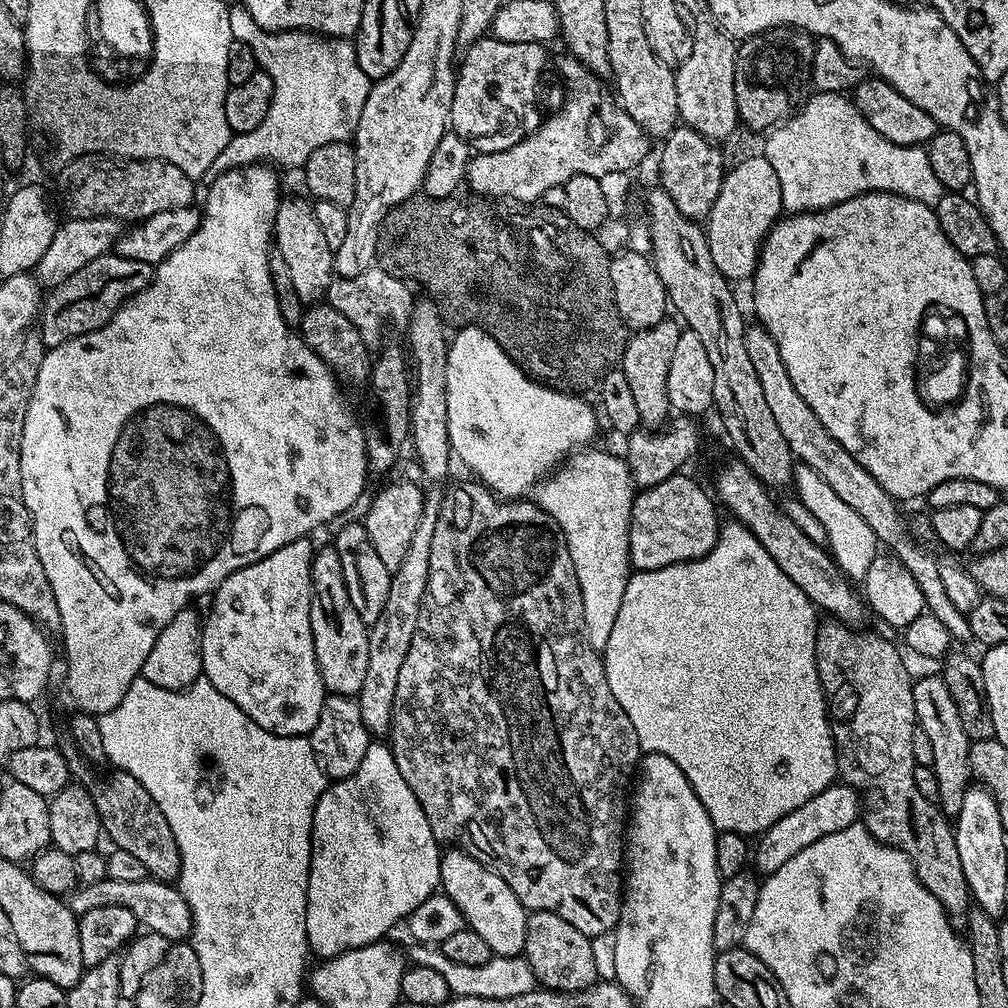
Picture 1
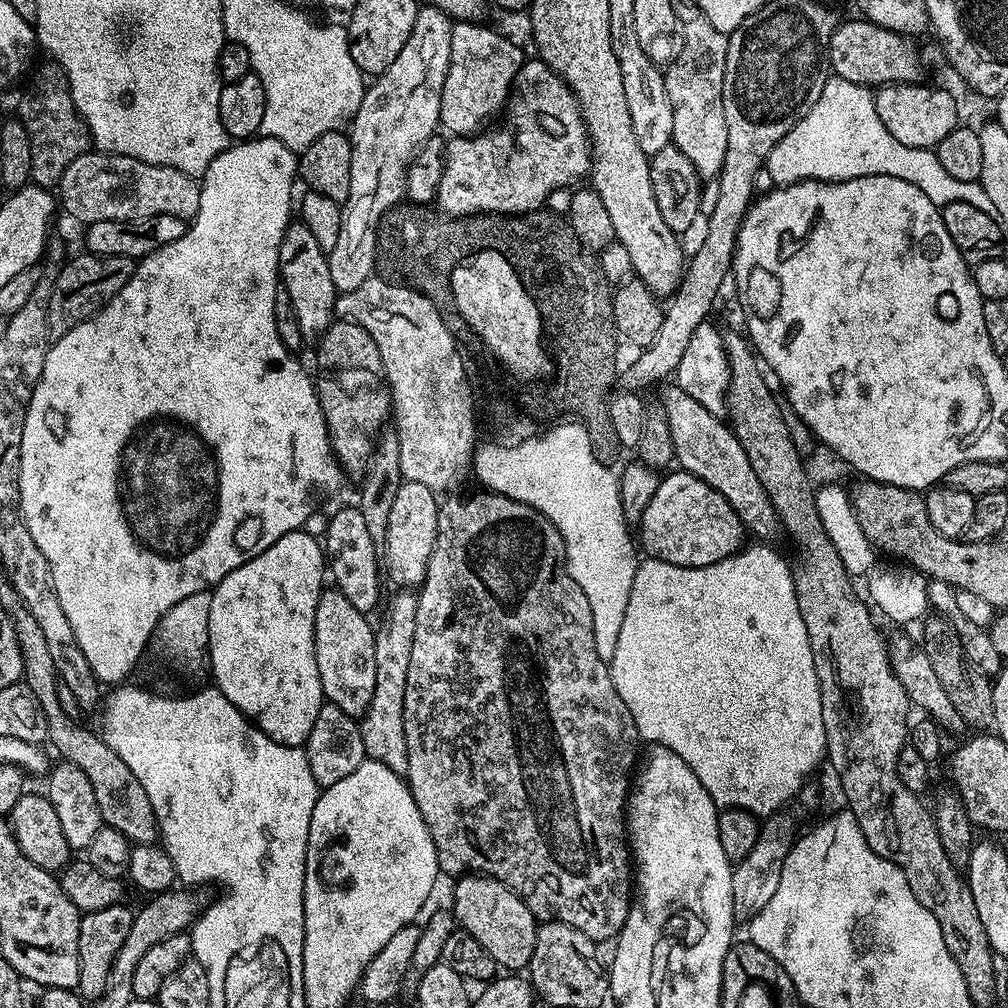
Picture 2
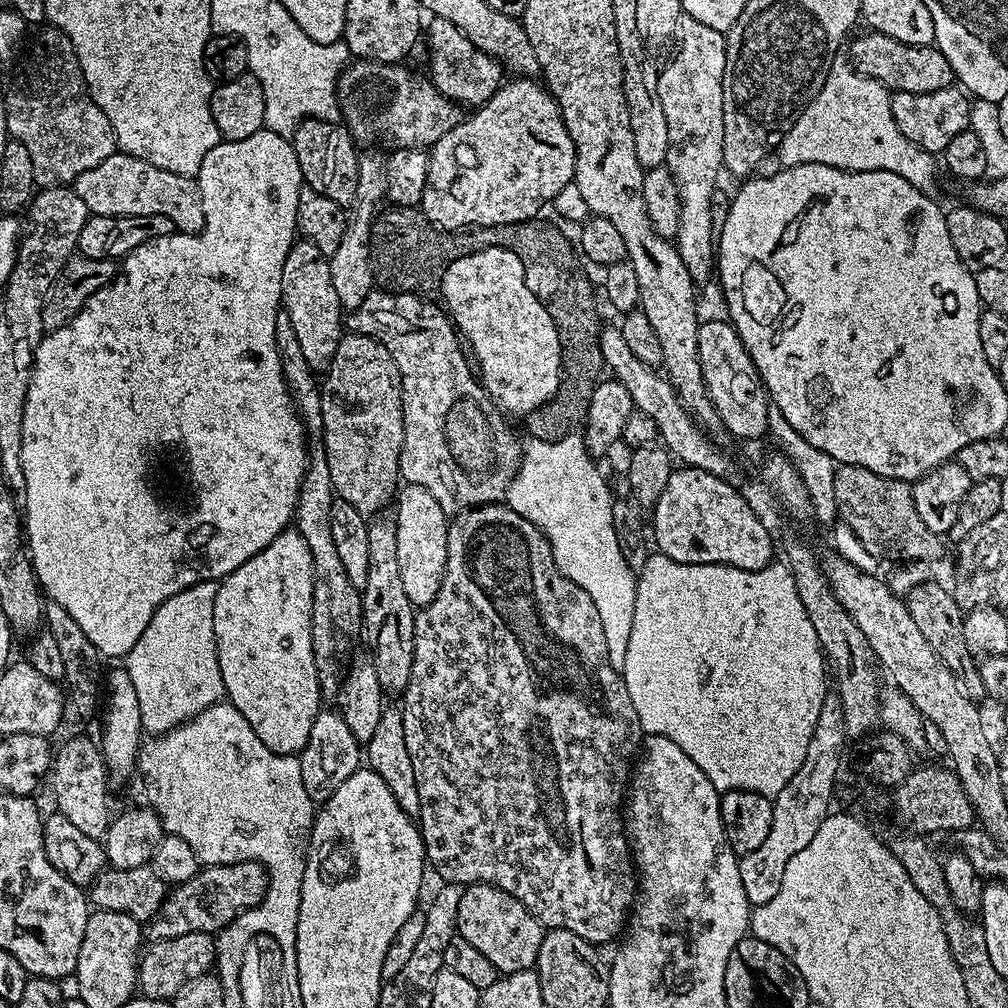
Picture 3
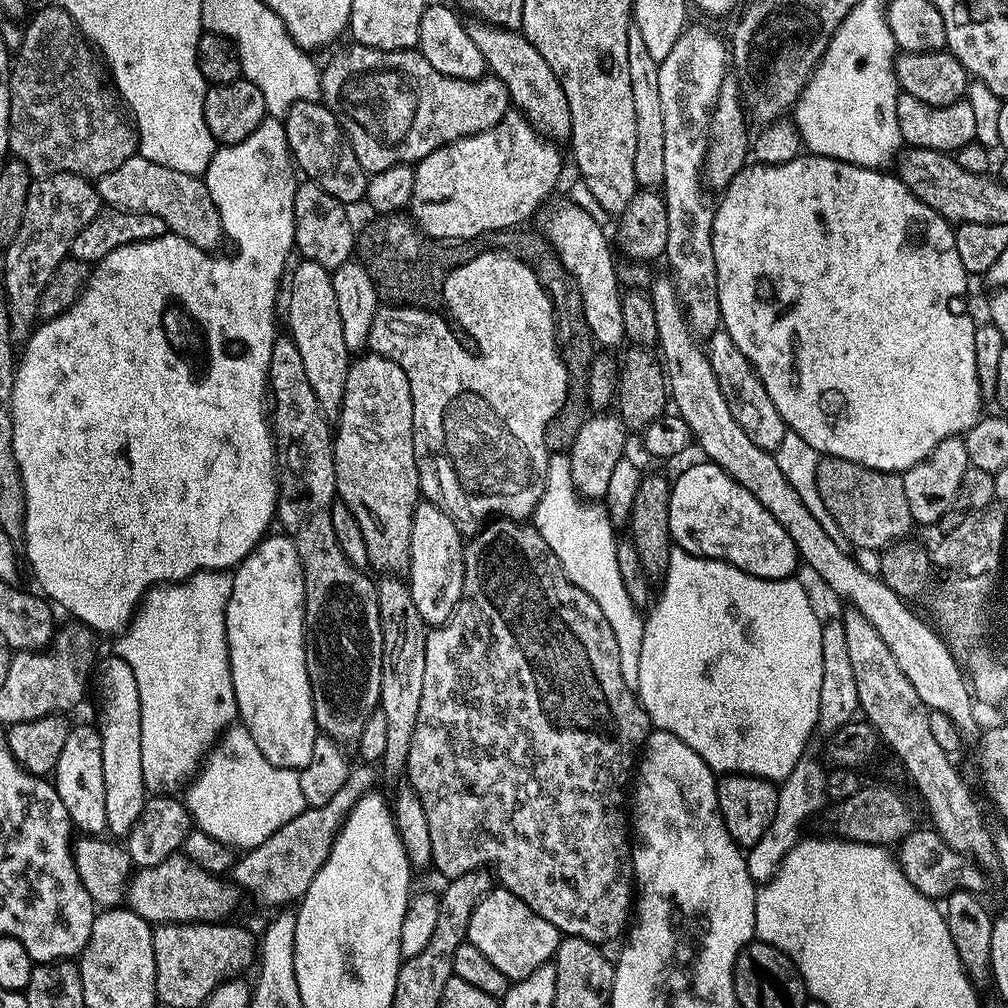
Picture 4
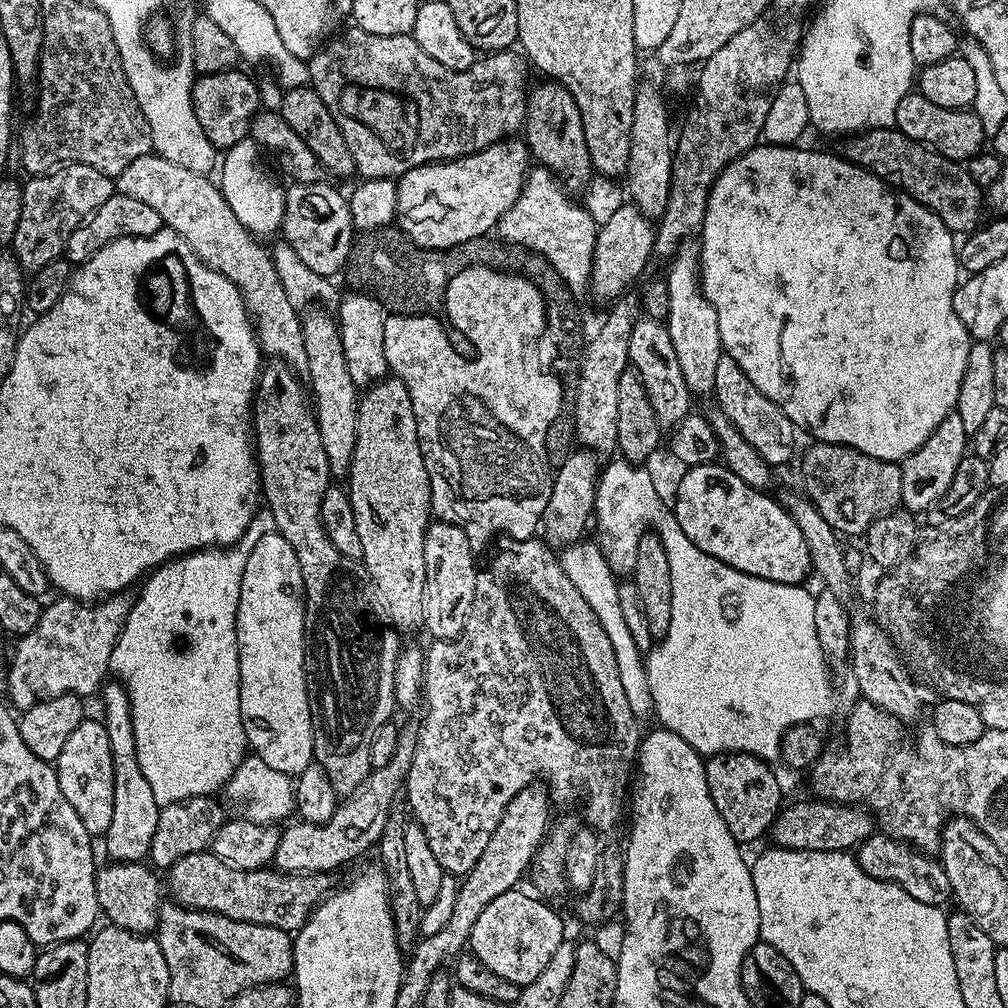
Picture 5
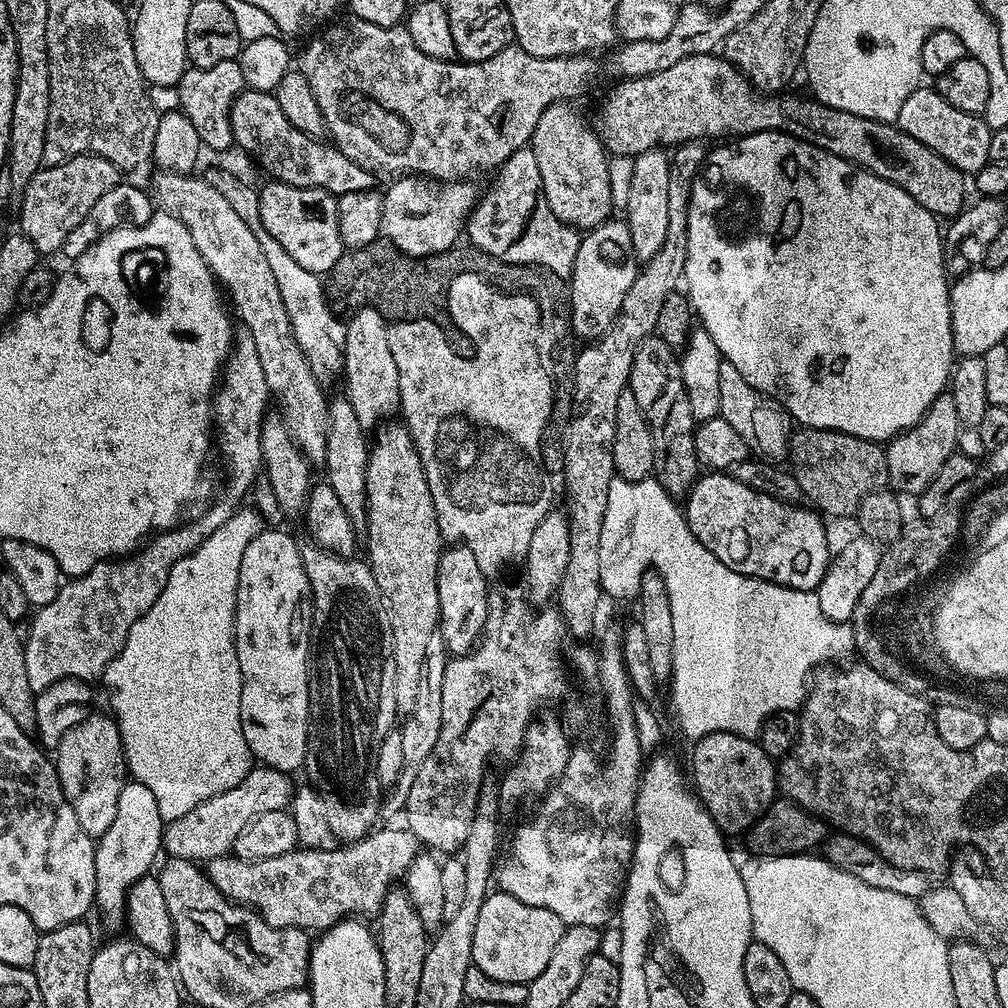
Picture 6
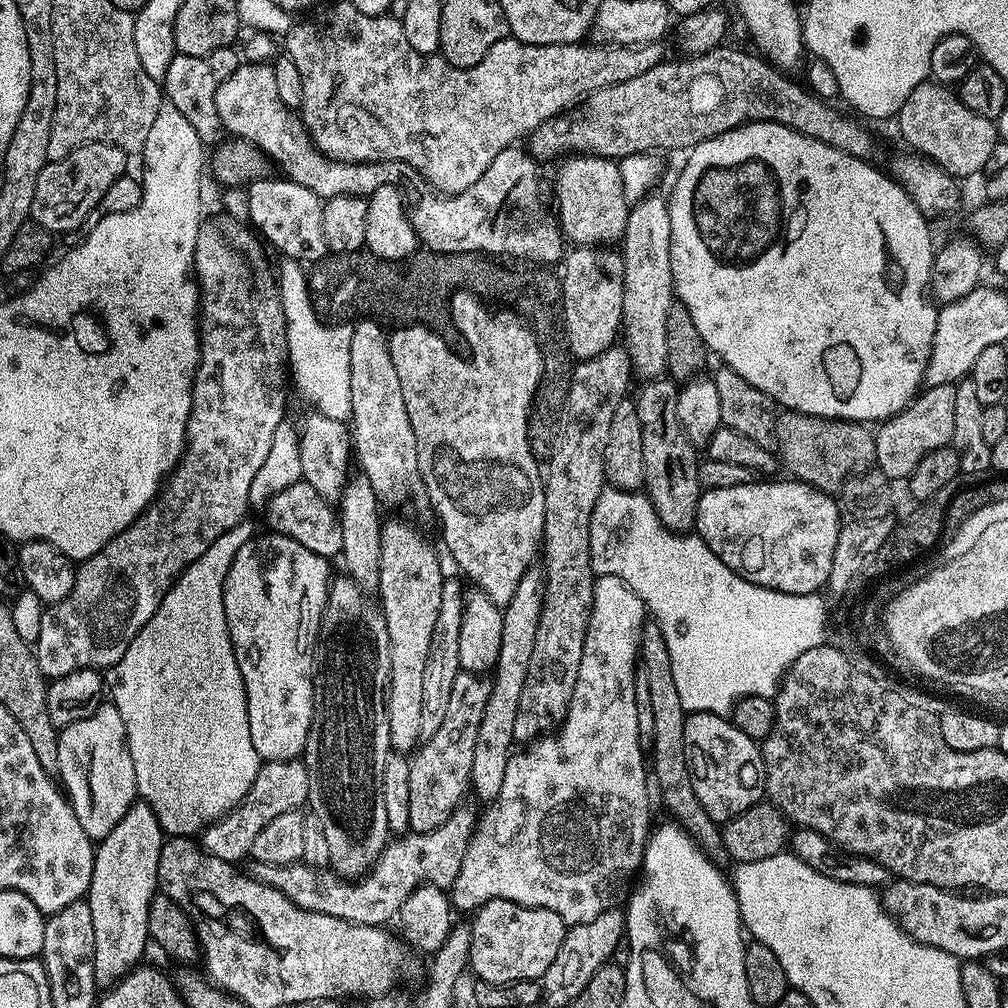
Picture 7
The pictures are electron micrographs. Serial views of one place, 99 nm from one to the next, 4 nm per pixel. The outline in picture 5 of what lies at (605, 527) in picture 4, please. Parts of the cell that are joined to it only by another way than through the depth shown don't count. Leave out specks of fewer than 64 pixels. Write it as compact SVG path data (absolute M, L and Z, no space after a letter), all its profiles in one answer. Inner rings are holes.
M577 542L563 549L559 562L565 574L578 586L578 594L586 598L590 610L598 614L598 622L602 622L602 630L610 637L610 647L614 649L614 658L618 661L618 678L622 681L622 691L626 693L626 702L630 710L634 710L637 720L647 722L654 716L654 694L650 694L650 682L644 669L646 660L634 644L634 637L626 626L621 607L618 606L618 576L607 565L606 558L599 543L584 544ZM564 554L564 556L563 556Z

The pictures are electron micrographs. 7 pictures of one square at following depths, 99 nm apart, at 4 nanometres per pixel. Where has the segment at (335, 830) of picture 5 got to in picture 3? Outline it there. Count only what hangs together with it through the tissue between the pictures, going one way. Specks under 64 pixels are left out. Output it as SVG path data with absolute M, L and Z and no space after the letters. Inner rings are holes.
M253 860L201 867L200 871L194 874L194 878L175 885L165 895L156 915L147 921L147 939L152 942L169 940L195 932L219 934L226 925L237 920L246 910L258 906L267 889L268 871L263 864Z

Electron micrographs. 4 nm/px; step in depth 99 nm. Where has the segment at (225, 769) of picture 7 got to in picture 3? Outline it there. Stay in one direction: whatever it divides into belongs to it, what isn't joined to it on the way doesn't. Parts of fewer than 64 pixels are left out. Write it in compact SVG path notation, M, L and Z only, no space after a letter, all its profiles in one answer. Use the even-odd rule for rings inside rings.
M203 580L162 602L150 618L150 626L142 630L142 638L123 657L122 666L134 682L134 694L138 694L138 710L142 718L142 729L148 734L163 734L171 728L179 728L194 719L202 710L221 703L225 699L222 670L218 666L218 650L214 638L214 598L217 581Z

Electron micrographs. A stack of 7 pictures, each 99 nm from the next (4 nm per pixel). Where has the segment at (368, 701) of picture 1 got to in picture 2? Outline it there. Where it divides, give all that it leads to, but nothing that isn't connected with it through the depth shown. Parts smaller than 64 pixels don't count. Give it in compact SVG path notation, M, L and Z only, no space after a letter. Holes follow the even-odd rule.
M396 590L388 600L388 609L384 612L384 621L376 628L374 646L374 698L364 715L359 717L364 755L382 766L390 766L394 774L407 777L408 751L406 750L406 674L410 670L410 646L414 646L414 626L418 614L419 595L412 590Z

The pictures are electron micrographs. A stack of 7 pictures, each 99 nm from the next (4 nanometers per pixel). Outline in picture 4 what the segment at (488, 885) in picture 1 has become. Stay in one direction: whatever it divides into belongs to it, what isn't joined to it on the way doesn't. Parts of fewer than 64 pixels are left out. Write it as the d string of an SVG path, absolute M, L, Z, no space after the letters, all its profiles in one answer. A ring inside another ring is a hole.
M496 886L476 906L470 918L467 943L478 946L510 982L534 974L538 966L549 963L555 957L562 934L546 918L542 918L522 898L510 894L505 888Z

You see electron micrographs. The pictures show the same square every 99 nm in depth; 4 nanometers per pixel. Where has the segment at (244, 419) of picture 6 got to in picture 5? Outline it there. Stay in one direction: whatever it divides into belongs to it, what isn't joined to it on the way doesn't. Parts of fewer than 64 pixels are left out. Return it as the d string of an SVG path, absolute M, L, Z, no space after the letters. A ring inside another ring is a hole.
M128 594L105 596L95 602L56 599L60 600L41 611L38 626L15 641L16 653L11 653L7 667L6 691L13 709L23 710L39 700L58 698L62 694L81 698L89 698L95 692L97 695L109 675L110 654L134 603Z

